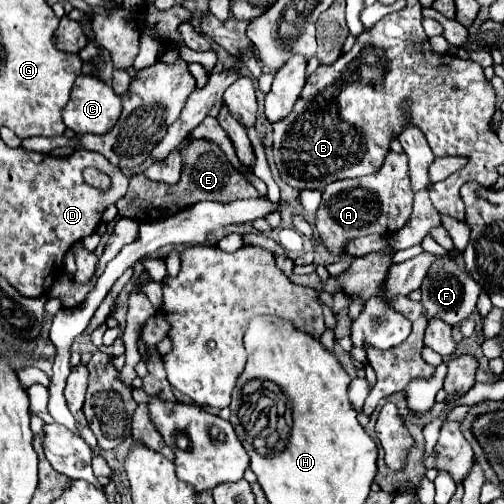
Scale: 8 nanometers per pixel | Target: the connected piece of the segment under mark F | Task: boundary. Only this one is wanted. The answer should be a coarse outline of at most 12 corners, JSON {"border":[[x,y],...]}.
{"border":[[430,235],[436,255],[424,277],[426,319],[456,325],[476,309],[482,287]]}

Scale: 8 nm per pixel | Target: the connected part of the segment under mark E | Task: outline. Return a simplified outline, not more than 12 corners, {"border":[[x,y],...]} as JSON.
{"border":[[206,139],[180,149],[176,185],[130,177],[120,217],[158,221],[196,201],[260,193]]}

